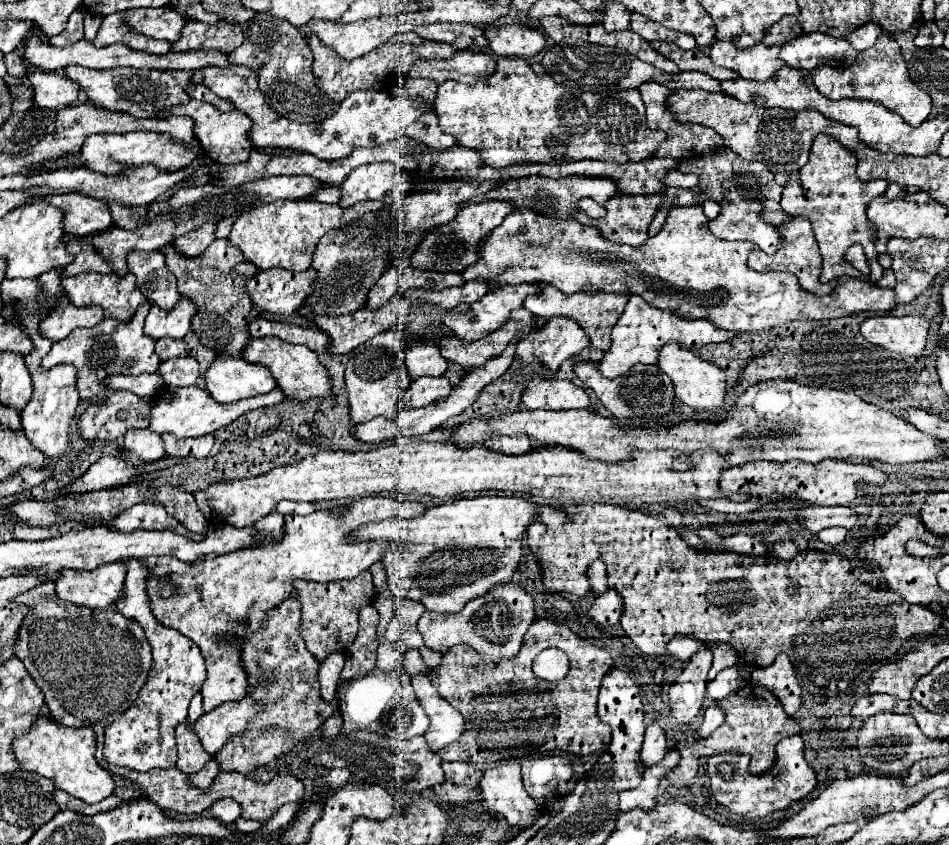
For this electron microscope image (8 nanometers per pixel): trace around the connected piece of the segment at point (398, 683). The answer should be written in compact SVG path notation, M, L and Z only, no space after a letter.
M396 666L396 670L390 672L374 668L364 678L354 678L352 682L344 682L338 690L338 702L340 702L340 712L344 716L342 732L370 730L380 736L388 734L392 738L408 740L412 736L422 736L430 722L402 666Z

